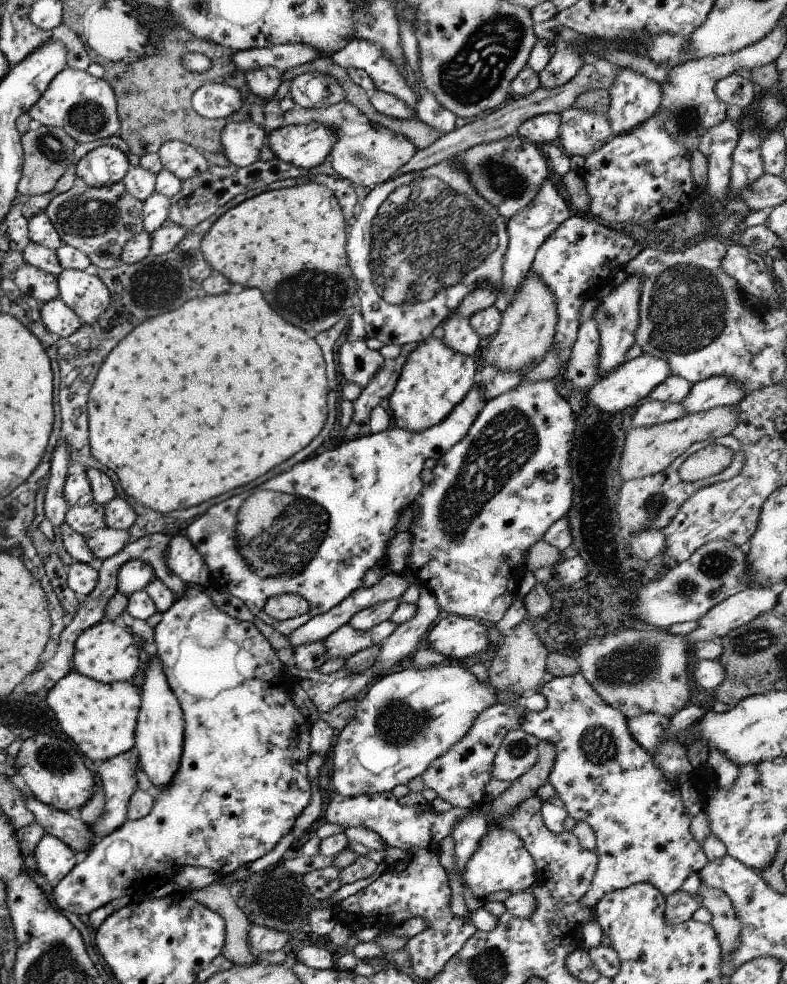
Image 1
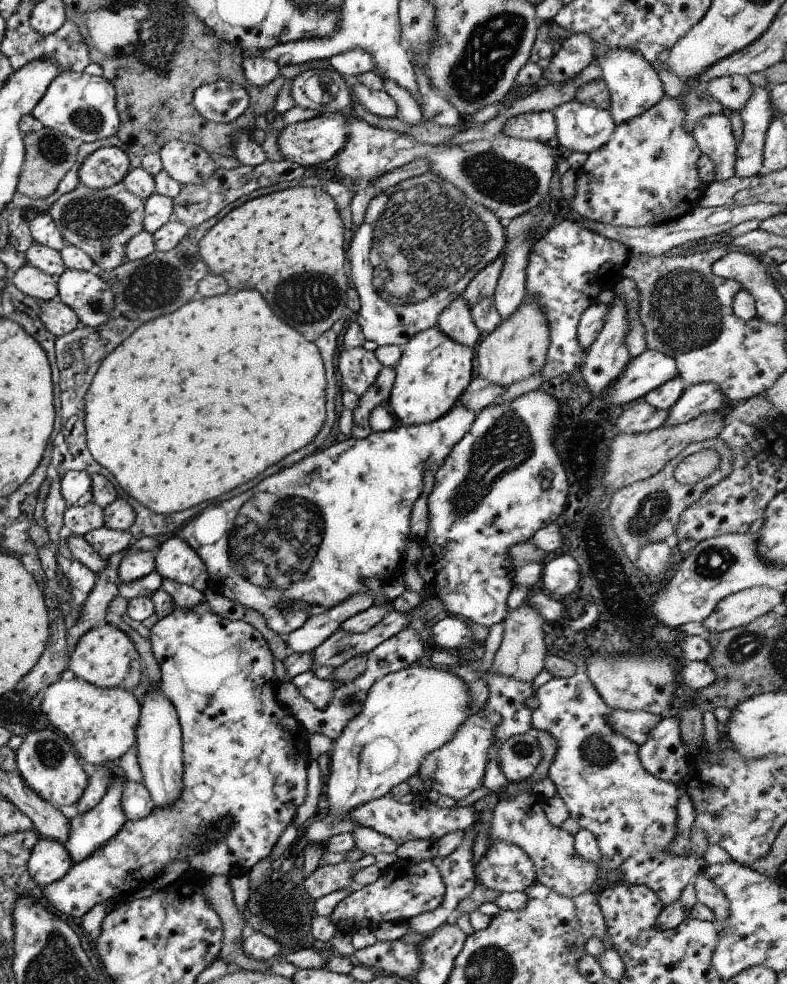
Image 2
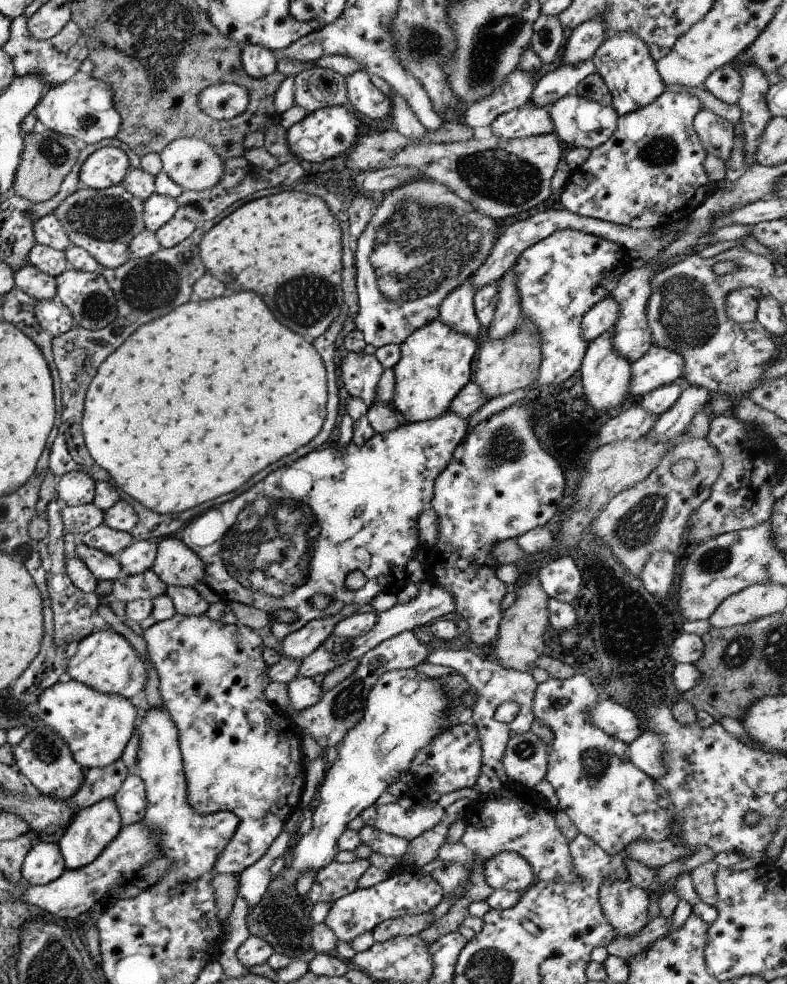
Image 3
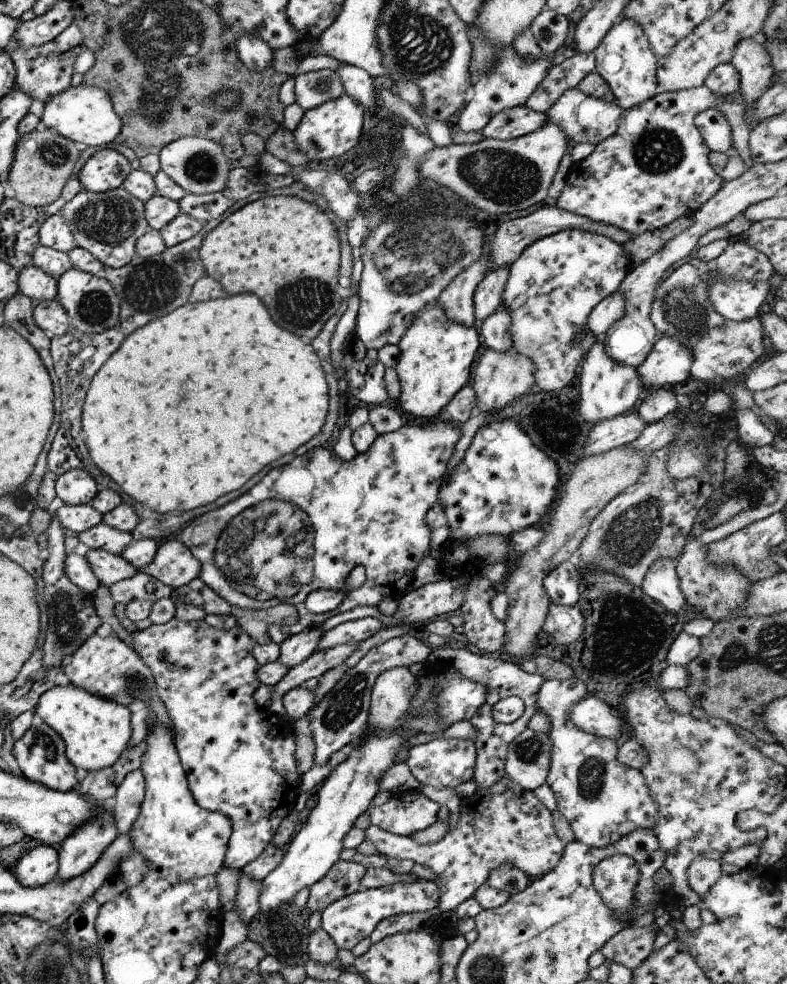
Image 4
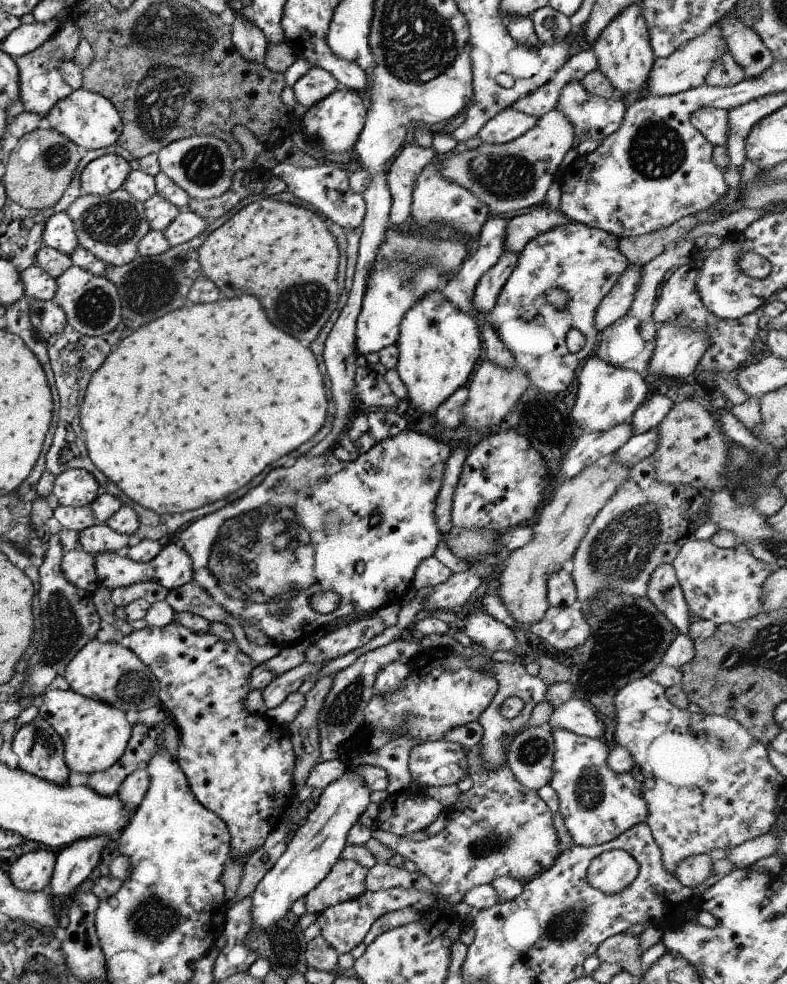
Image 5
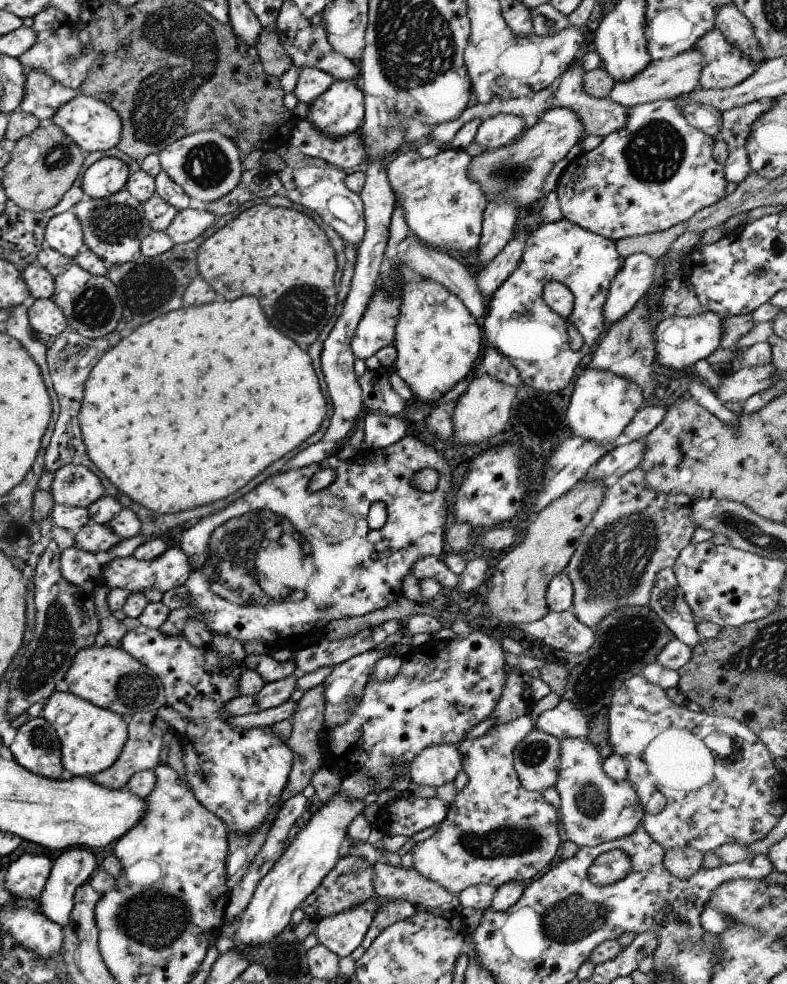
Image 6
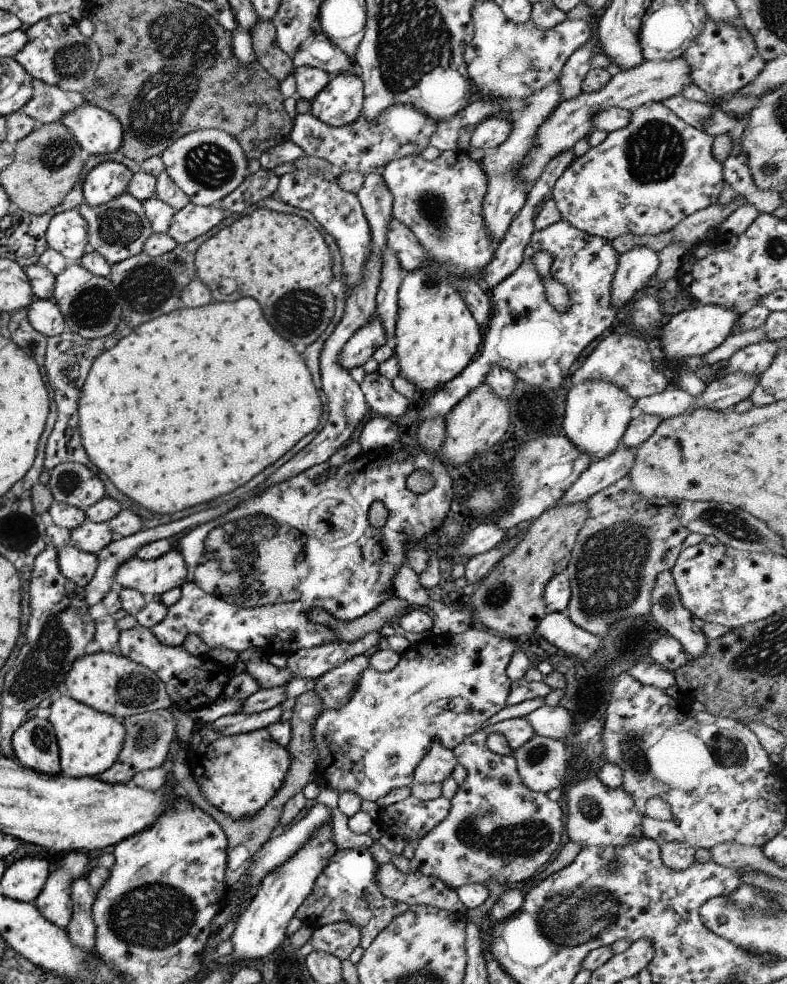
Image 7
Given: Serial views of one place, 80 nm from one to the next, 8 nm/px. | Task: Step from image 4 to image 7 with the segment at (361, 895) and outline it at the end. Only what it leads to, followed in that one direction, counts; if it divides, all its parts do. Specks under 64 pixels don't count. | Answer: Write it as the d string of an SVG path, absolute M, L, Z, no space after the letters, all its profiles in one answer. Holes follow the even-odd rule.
M335 921L317 927L311 933L309 943L315 951L336 956L340 961L348 958L355 946L359 945L360 928L347 921Z

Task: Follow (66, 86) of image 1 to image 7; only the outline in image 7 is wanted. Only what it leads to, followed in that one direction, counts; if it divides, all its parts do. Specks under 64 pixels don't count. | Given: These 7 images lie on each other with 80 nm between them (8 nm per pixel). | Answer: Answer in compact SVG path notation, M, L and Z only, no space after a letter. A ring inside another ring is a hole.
M91 103L70 110L58 122L67 127L84 156L111 154L121 146L121 123L110 112Z

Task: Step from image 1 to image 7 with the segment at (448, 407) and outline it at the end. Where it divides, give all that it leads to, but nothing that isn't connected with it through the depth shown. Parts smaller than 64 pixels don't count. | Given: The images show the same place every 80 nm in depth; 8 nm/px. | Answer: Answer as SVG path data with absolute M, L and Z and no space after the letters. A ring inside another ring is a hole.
M453 149L441 151L430 161L420 154L402 156L384 164L379 173L392 196L392 218L409 228L426 253L430 254L430 261L406 273L398 286L392 342L398 376L413 384L417 391L431 392L457 376L477 356L482 342L482 330L452 282L460 281L461 277L478 280L495 250L495 243L486 234L482 217L486 176L480 164L471 160L467 152Z

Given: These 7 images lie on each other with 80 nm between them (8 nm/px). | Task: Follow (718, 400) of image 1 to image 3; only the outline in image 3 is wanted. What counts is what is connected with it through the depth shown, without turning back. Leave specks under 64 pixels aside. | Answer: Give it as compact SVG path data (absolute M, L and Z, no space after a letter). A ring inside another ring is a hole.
M691 385L680 392L675 404L658 416L655 424L643 437L656 441L670 441L686 431L691 419L699 411L704 411L710 401L711 392L706 388Z

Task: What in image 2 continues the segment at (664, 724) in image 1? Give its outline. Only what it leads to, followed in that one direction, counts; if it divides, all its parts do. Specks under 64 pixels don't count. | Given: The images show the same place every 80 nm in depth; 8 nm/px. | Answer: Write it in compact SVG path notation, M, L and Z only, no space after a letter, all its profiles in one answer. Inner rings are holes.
M612 710L607 722L613 730L619 731L636 745L643 744L652 732L652 728L662 719L661 714L645 711Z

